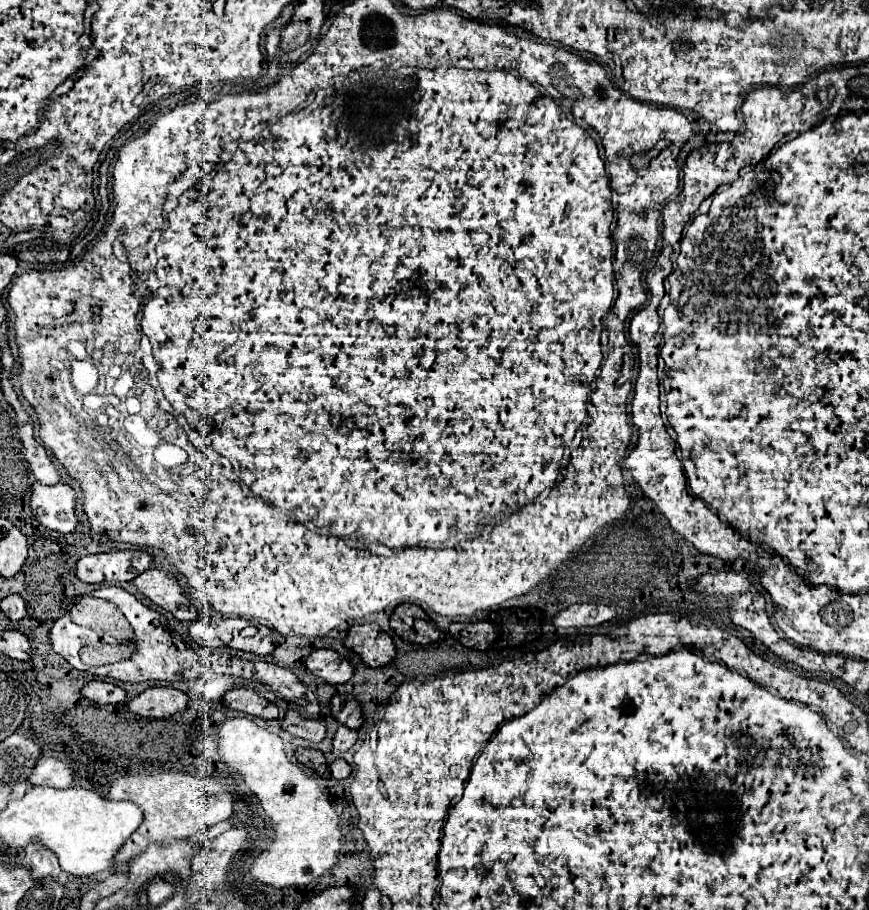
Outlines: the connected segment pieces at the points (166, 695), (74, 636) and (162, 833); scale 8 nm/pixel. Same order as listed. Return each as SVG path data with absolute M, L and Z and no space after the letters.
M154 686L126 702L126 706L132 714L138 714L142 718L170 718L176 712L184 710L186 702L188 696L184 692L168 686Z
M64 614L62 618L58 618L50 630L50 644L52 650L62 656L72 668L82 670L82 662L78 656L78 650L90 642L90 630L84 630L80 626L76 626L70 620L70 614Z
M138 774L138 776L124 776L114 780L110 792L110 800L130 800L134 802L142 814L144 820L138 826L138 830L124 842L124 846L114 856L116 872L126 874L128 862L142 854L150 844L166 844L170 840L190 838L198 834L204 828L210 828L222 820L228 820L232 816L234 798L224 790L224 786L214 778L196 778L186 774Z

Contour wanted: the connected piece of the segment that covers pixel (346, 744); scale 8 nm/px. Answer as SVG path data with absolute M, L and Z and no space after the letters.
M340 726L334 734L334 742L332 742L332 748L338 750L338 752L346 752L350 750L358 740L358 732L356 730L348 730L346 726Z

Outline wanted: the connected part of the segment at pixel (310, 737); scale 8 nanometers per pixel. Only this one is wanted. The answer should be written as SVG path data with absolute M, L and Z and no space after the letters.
M286 710L280 726L290 732L296 738L308 740L308 742L322 742L326 736L326 726L322 720L312 720L312 718L304 718L300 716L300 712L296 710Z

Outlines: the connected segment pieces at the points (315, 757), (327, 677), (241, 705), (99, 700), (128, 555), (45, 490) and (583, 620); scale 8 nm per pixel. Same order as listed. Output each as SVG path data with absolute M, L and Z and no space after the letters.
M296 748L296 760L300 764L304 764L306 768L310 768L312 772L316 772L318 776L322 778L330 778L330 770L326 766L326 760L324 760L324 754L320 750L314 750L314 748Z
M326 648L314 650L306 658L306 668L326 684L344 684L354 674L354 666L348 660L340 658L334 650Z
M234 688L222 698L222 706L228 710L258 716L262 720L274 720L280 716L278 708L248 688Z
M102 680L88 682L88 684L80 690L80 694L82 694L86 700L90 700L90 702L94 702L94 704L100 704L100 706L126 702L126 692L124 692L122 688L118 688L118 686L114 686L114 684L108 684L108 682L102 682Z
M120 550L110 554L84 556L76 562L76 578L86 584L126 582L148 570L152 558L140 550Z
M32 484L32 500L30 510L36 520L48 530L60 530L60 534L68 534L76 528L78 518L74 514L76 492L68 484L40 486Z
M572 604L570 608L558 612L552 618L552 624L556 628L582 628L582 626L598 626L602 622L608 622L616 616L616 610L612 606L602 604Z

